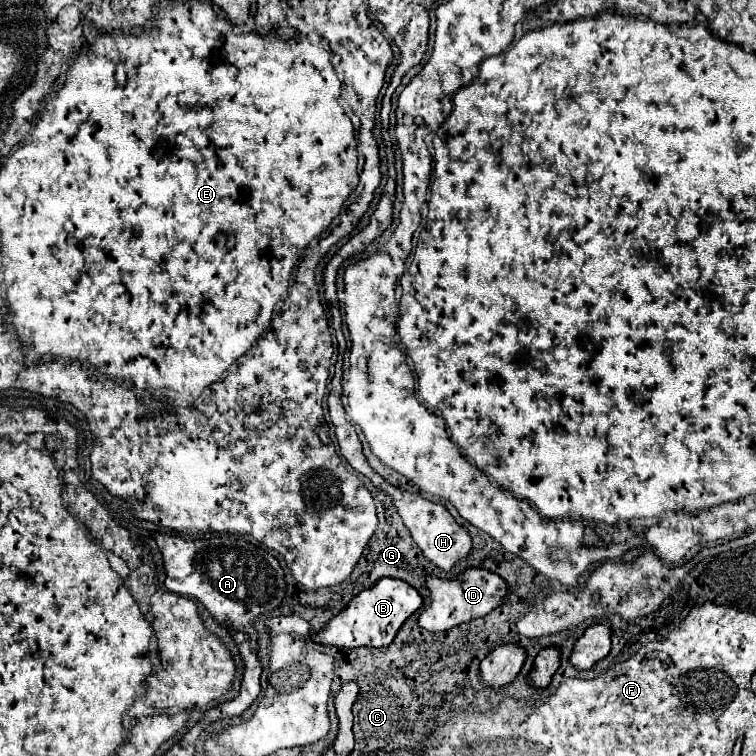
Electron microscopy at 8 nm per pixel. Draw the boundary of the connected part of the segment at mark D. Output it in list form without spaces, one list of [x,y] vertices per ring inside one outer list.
[[[469,568],[455,580],[441,580],[441,578],[427,578],[427,586],[431,590],[431,606],[429,610],[421,610],[419,626],[429,632],[445,632],[459,624],[477,620],[499,608],[503,602],[507,602],[509,588],[505,580],[501,580],[499,574],[479,568]]]

